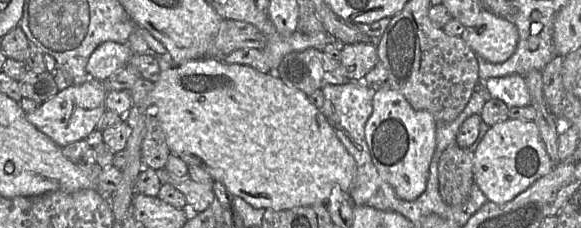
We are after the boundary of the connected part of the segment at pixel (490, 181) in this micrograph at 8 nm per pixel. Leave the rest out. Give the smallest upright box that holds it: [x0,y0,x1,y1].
[473,118,553,204]

